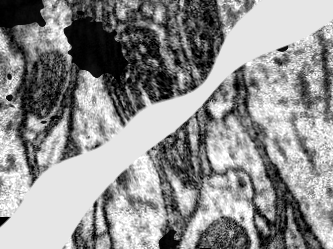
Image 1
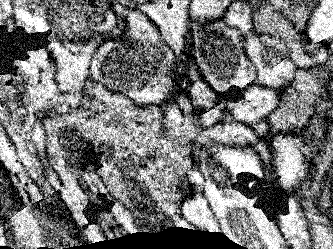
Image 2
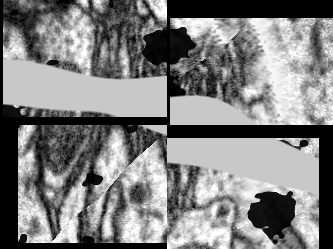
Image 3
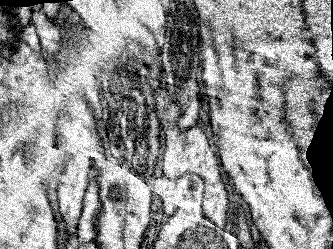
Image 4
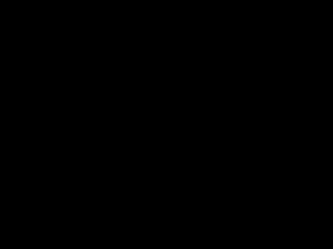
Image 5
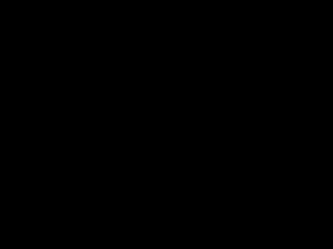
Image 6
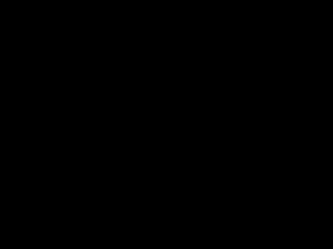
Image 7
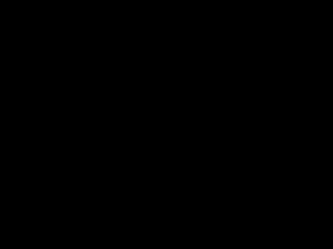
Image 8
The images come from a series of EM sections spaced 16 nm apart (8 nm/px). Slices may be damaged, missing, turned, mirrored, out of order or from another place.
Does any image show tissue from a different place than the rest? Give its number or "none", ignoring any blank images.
2

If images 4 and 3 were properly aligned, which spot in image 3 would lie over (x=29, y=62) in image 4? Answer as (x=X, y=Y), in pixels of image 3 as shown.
(x=80, y=24)

